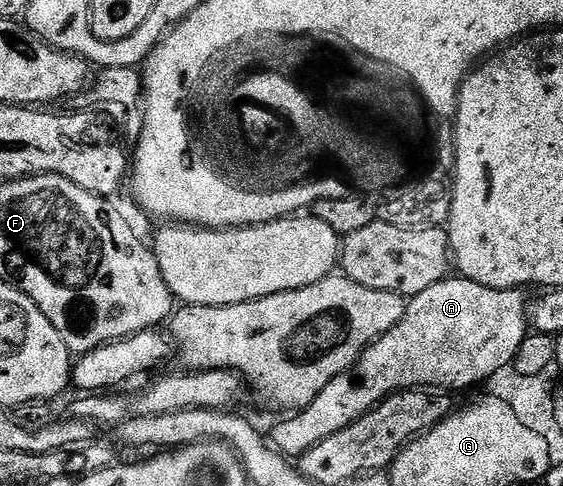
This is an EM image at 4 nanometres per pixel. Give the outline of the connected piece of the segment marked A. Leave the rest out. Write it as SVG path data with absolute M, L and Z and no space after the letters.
M449 277L438 285L430 285L430 289L422 289L422 293L407 300L398 325L365 347L351 371L343 371L334 377L334 381L330 381L330 385L326 385L326 389L322 389L322 393L318 393L318 397L314 397L314 401L303 411L285 418L288 419L285 423L273 425L272 439L270 435L272 450L279 451L285 457L299 457L318 441L358 421L396 391L405 391L411 387L441 387L444 391L461 393L467 387L476 387L486 382L503 367L511 368L516 362L522 341L530 333L530 303L524 300L524 295L525 292L520 289L490 289L463 277Z

